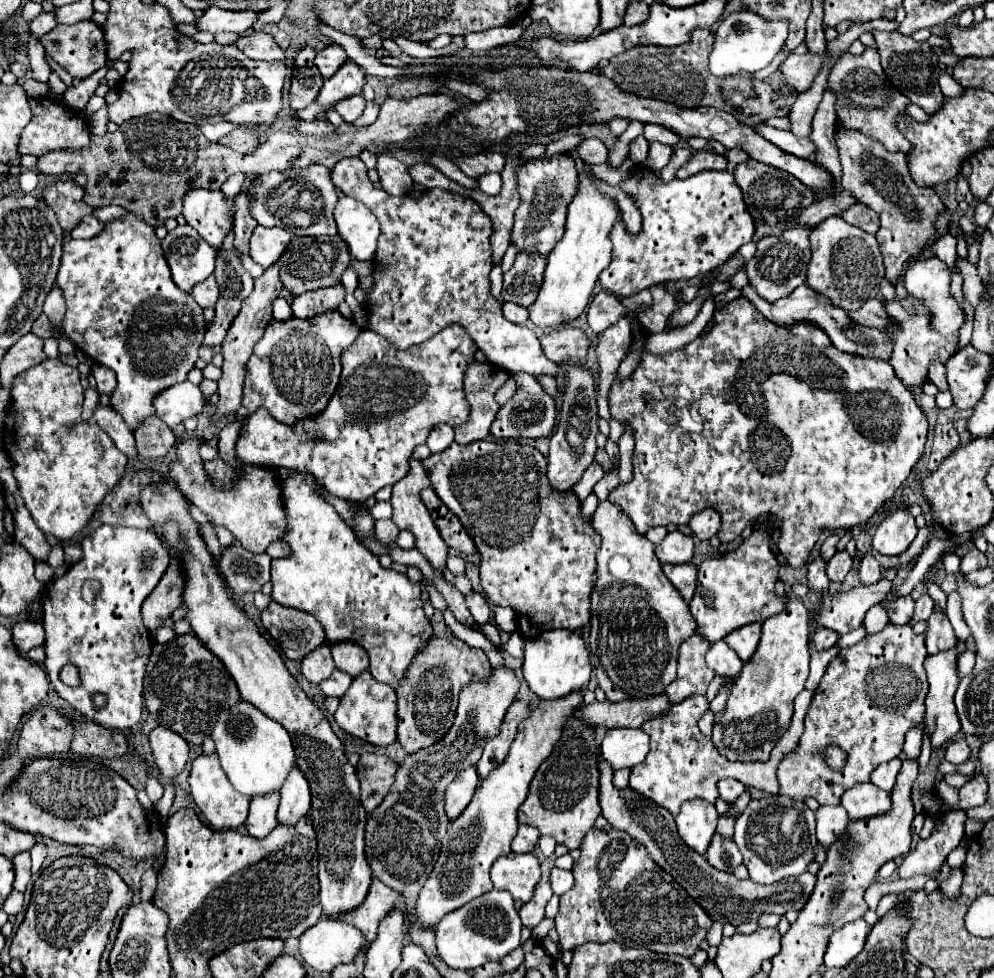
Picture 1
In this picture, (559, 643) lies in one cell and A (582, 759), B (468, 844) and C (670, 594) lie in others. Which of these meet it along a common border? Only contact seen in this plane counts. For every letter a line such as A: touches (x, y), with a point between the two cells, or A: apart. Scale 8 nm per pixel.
A: apart
B: touches (561, 697)
C: touches (589, 655)

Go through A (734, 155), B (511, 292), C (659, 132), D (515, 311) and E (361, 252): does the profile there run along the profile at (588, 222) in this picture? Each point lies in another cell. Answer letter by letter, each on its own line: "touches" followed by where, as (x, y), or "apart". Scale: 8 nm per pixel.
A: apart
B: touches (540, 285)
C: apart
D: touches (528, 316)
E: apart

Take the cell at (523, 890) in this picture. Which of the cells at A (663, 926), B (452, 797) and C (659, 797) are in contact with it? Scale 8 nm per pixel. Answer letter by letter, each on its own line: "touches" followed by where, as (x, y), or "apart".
A: apart
B: apart
C: apart

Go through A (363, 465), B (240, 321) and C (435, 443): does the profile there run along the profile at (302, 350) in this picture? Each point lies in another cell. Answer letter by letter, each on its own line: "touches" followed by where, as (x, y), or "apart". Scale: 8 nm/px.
A: touches (328, 401)
B: touches (252, 353)
C: apart

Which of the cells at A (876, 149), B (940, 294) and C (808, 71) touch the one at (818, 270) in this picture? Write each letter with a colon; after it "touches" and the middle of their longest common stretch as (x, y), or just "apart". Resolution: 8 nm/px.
A: touches (880, 254)
B: apart
C: apart

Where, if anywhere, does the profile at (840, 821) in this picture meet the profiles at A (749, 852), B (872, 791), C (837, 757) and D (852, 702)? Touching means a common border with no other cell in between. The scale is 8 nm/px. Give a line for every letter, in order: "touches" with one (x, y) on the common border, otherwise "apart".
A: touches (815, 827)
B: touches (846, 811)
C: apart
D: touches (830, 805)

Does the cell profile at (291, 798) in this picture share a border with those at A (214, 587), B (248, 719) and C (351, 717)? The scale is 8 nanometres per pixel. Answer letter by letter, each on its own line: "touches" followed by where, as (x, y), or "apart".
A: touches (308, 786)
B: touches (286, 778)
C: apart

